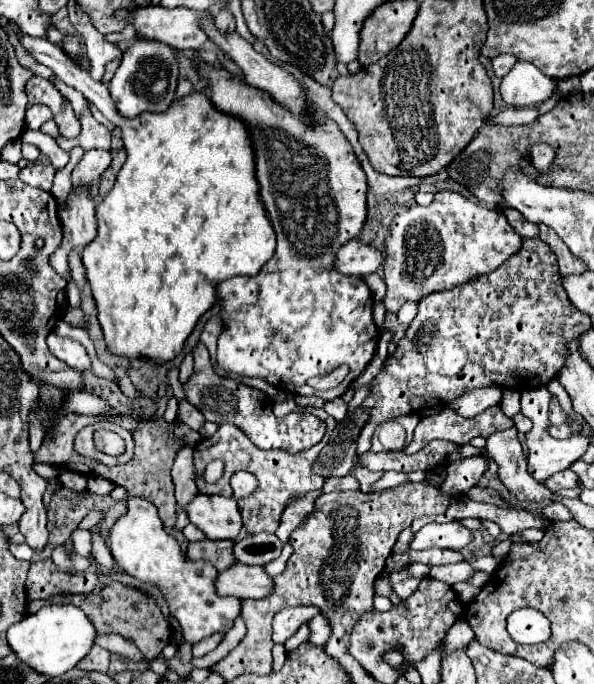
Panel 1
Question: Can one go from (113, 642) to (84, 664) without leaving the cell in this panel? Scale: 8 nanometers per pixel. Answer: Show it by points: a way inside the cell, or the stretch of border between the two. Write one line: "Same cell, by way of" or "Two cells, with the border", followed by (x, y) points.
Two cells, with the border (95, 645), (101, 646), (102, 648), (109, 650), (112, 653), (112, 655)

